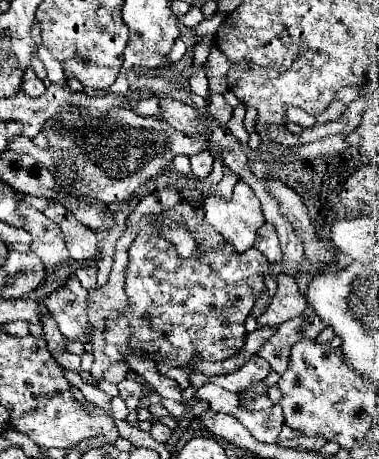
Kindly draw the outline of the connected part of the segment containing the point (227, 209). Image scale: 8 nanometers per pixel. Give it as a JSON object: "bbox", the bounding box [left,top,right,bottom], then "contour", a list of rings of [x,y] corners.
{"bbox":[204,180,264,252],"contour":[[[238,180],[234,184],[234,192],[232,198],[226,200],[222,196],[210,194],[208,198],[204,198],[204,216],[208,224],[224,236],[226,242],[230,242],[238,252],[246,252],[248,248],[254,246],[254,238],[258,228],[264,224],[264,214],[260,208],[260,200],[254,196],[254,192],[242,182]]]}

